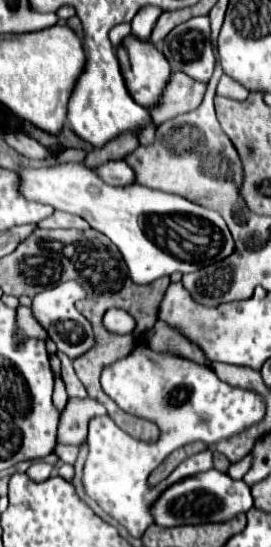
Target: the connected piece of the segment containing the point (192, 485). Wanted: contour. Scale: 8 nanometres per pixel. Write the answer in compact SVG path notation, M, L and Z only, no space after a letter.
M218 470L200 472L194 476L188 476L172 486L168 486L158 500L150 506L150 514L154 518L154 524L172 528L182 524L204 524L204 522L226 522L234 518L240 512L246 512L252 508L252 494L250 486L244 480L232 480L228 474Z

